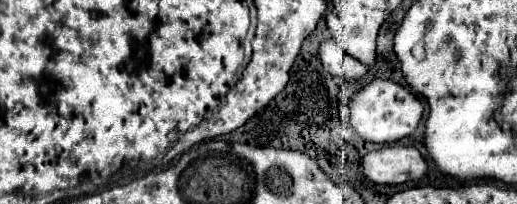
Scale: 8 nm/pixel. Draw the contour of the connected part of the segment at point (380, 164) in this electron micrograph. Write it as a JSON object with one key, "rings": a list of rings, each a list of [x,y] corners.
{"rings":[[[393,144],[377,152],[369,152],[363,160],[363,174],[375,184],[405,184],[411,180],[421,180],[427,176],[429,168],[425,158],[415,146]]]}

